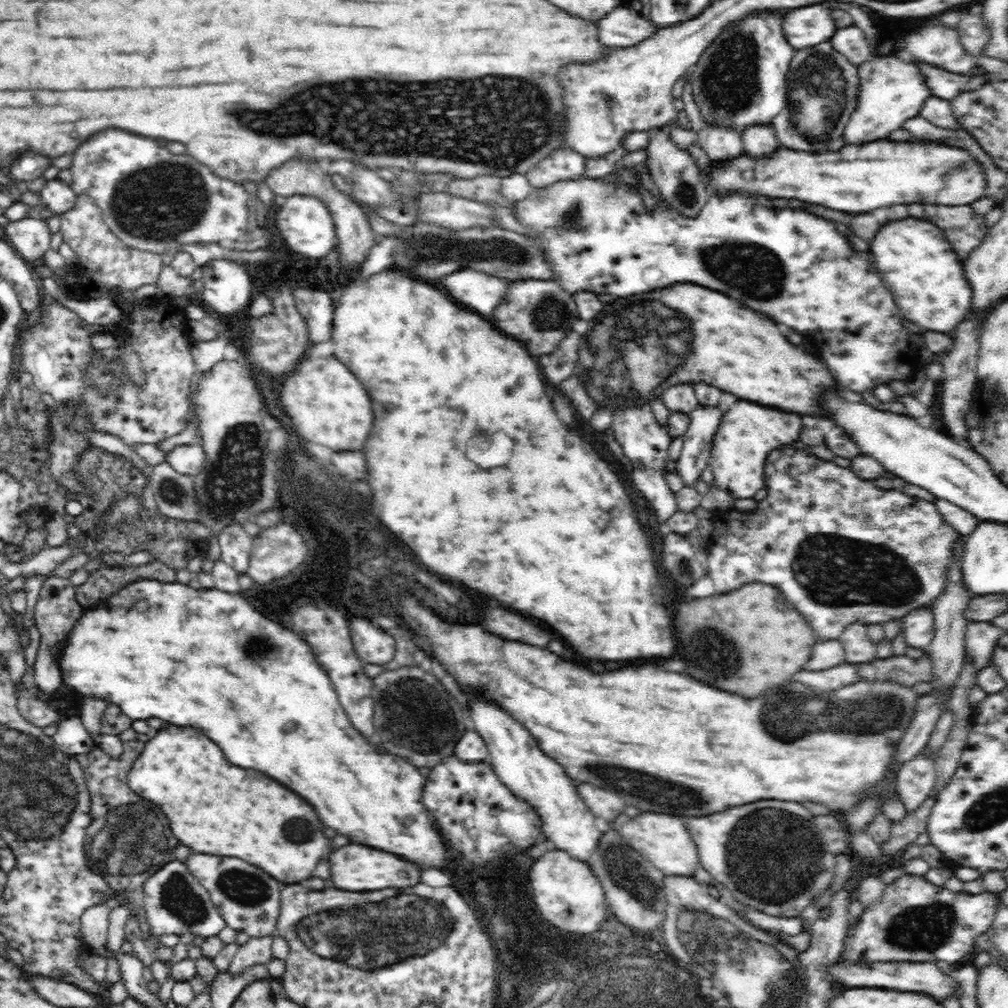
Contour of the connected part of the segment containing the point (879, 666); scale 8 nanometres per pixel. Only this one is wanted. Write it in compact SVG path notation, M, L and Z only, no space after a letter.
M926 653L918 660L904 656L876 658L867 663L857 663L859 680L867 682L897 682L904 686L914 686L918 682L933 680L933 664Z

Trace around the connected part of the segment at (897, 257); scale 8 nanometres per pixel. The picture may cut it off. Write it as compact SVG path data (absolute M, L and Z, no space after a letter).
M918 218L890 222L881 225L869 242L874 263L881 272L886 288L889 288L898 302L898 308L904 310L908 320L928 328L927 331L954 332L973 305L970 304L973 302L973 288L966 279L962 260L946 238L945 231L936 224Z

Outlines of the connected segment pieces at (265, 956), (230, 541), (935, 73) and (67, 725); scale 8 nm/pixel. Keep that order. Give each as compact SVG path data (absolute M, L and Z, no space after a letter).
M275 934L260 938L251 937L237 950L226 973L242 974L242 971L248 967L269 963L273 958L271 946L274 936Z
M227 526L218 536L221 549L221 560L239 574L248 570L252 538L244 532L242 526Z
M914 62L914 64L923 74L926 86L931 94L944 100L956 98L961 93L960 88L968 84L974 76L973 72L970 72L970 74L954 74L949 70L923 64L923 62Z
M78 714L64 715L64 720L62 724L58 724L53 740L58 750L66 752L66 755L88 754L97 748L92 734L86 730Z

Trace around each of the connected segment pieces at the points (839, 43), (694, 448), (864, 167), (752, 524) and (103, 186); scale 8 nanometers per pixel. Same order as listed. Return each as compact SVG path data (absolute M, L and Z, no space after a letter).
M852 25L846 28L837 29L831 36L830 43L834 47L834 52L842 53L842 55L854 65L860 65L867 62L875 55L875 49L861 28Z
M700 404L690 411L690 424L683 434L683 447L675 472L682 477L683 486L695 486L700 474L709 466L716 428L722 420L722 410Z
M878 139L868 143L846 143L837 151L800 152L779 147L769 155L736 155L738 160L712 168L718 192L756 192L772 198L796 198L818 204L822 210L869 213L894 204L924 202L958 206L982 198L987 189L986 173L970 151L962 147L938 146L932 142L908 143Z
M784 446L780 450L770 452L766 456L766 462L763 463L763 474L766 474L767 497L758 504L754 514L742 514L736 508L723 509L722 514L716 514L718 520L716 520L716 524L713 524L712 535L707 540L707 572L715 584L715 592L718 594L738 590L740 586L758 580L769 583L770 586L776 586L782 594L790 596L788 598L790 602L796 602L796 600L798 602L818 602L816 606L798 604L798 610L802 610L802 614L806 614L806 618L814 618L812 614L814 614L814 608L818 608L818 606L824 606L824 608L850 606L850 622L854 622L854 618L862 618L862 622L868 625L884 624L889 620L902 619L910 610L914 610L919 605L928 605L931 608L932 600L944 592L946 580L948 580L948 570L952 568L952 560L954 560L952 553L959 532L940 514L934 503L910 498L896 490L878 490L870 480L860 480L848 468L840 468L832 462L818 460L816 456L812 456L804 450L794 450L792 446Z
M110 128L110 130L102 130L102 132L98 132L98 134L94 134L90 140L86 140L86 142L74 152L74 162L72 162L70 172L73 181L71 185L73 191L77 195L87 194L90 198L95 200L108 228L120 238L126 246L137 247L138 250L146 250L159 255L174 254L178 251L179 247L180 250L190 250L194 244L212 244L212 242L231 244L246 233L248 226L248 200L250 199L250 194L244 189L244 184L214 176L214 172L212 172L210 168L206 168L204 164L200 164L196 158L192 158L192 156L176 156L176 154L168 152L166 148L158 146L156 140L142 138L142 136L138 136L138 134L130 134L130 132L124 132L124 130L112 130L112 128Z

